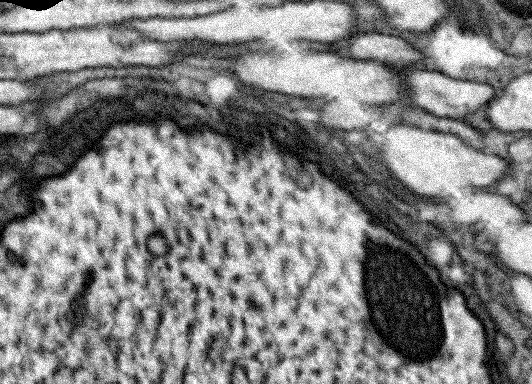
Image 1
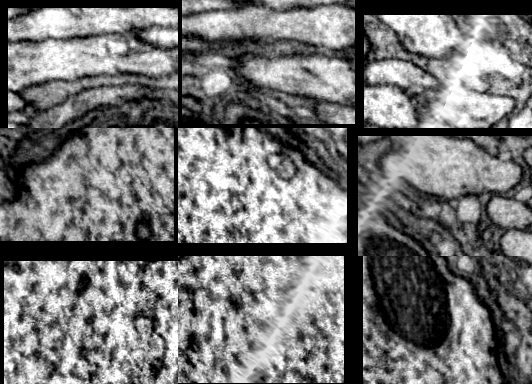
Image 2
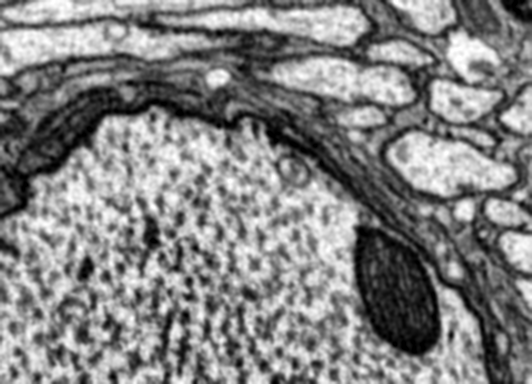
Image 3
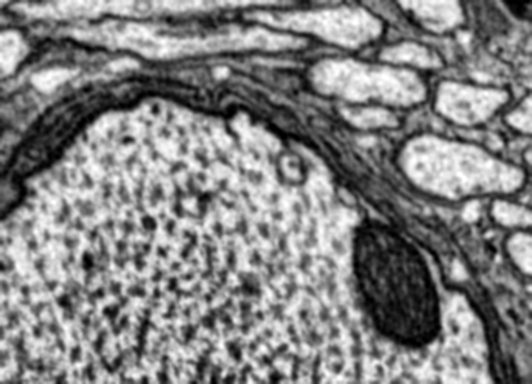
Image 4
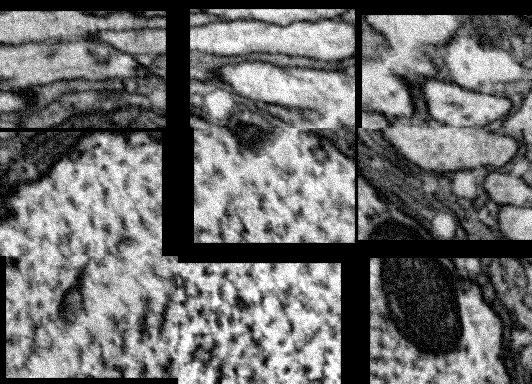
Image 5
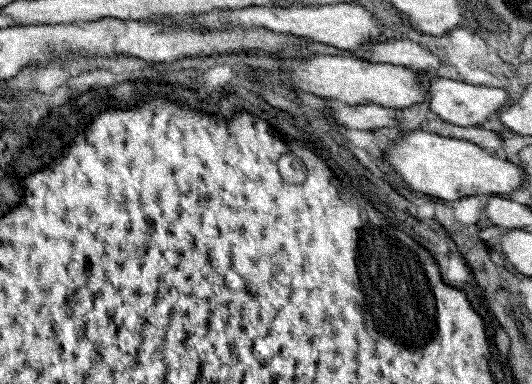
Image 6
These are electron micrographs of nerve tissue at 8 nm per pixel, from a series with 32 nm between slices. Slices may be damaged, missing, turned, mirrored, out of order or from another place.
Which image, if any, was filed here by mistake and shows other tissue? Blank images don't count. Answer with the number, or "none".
none

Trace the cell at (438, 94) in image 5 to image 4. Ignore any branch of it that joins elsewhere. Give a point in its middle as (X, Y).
(463, 104)

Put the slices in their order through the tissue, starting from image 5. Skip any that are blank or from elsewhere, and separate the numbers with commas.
5, 1, 2, 3, 6, 4

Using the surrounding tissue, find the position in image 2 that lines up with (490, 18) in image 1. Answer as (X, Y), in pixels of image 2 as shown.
(507, 29)

